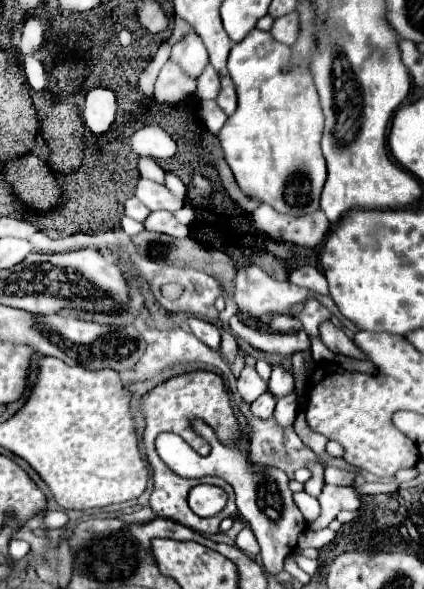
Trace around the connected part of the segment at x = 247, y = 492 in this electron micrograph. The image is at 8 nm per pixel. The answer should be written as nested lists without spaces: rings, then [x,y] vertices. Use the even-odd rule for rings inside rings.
[[[194,419],[192,427],[201,438],[205,438],[211,446],[209,456],[197,460],[197,464],[193,464],[191,468],[199,474],[193,474],[195,478],[201,476],[221,476],[225,478],[229,484],[233,484],[235,488],[235,502],[237,502],[237,510],[239,516],[243,516],[245,522],[249,522],[259,546],[261,546],[261,558],[263,558],[263,568],[267,572],[281,572],[283,570],[283,562],[285,558],[295,550],[297,546],[297,538],[299,534],[303,534],[307,530],[307,522],[303,518],[303,514],[299,512],[299,508],[295,506],[293,498],[291,498],[291,490],[289,490],[289,478],[283,470],[277,468],[259,468],[253,466],[245,454],[241,454],[235,448],[223,446],[217,438],[215,432],[211,430],[201,419]]]

